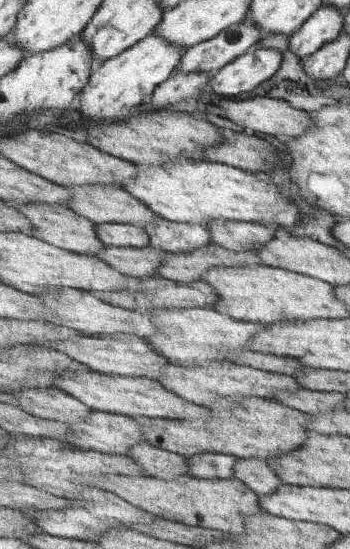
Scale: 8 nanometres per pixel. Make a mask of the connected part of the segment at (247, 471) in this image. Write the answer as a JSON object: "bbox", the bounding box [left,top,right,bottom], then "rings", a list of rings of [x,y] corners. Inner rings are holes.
{"bbox":[235,458,286,495],"rings":[[[239,458],[235,467],[235,477],[260,495],[272,495],[286,484],[273,467],[260,458]]]}

